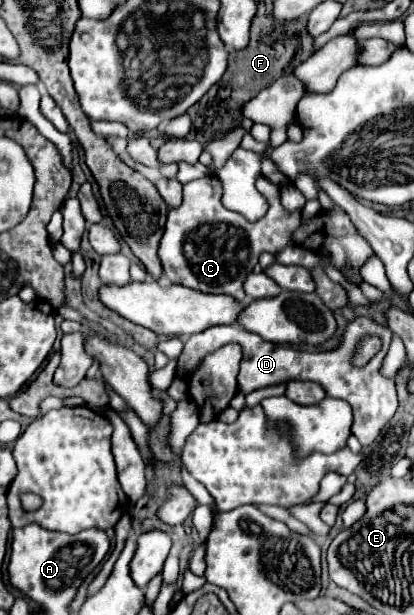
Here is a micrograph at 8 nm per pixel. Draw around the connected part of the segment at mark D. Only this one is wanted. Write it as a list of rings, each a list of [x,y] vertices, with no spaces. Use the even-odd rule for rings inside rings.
[[[357,317],[345,331],[343,343],[333,349],[333,351],[321,351],[321,353],[309,353],[309,351],[295,351],[291,347],[281,347],[271,341],[263,341],[259,335],[239,327],[239,325],[217,325],[209,327],[207,331],[195,333],[189,337],[185,343],[183,353],[179,355],[179,371],[191,373],[197,365],[199,359],[203,359],[205,353],[212,353],[219,347],[227,343],[239,343],[243,349],[243,361],[241,361],[241,373],[239,373],[239,389],[241,393],[251,393],[269,385],[279,385],[279,383],[289,383],[289,381],[315,381],[321,383],[323,389],[327,391],[329,397],[339,397],[351,403],[355,423],[353,423],[353,435],[359,439],[363,447],[371,445],[379,431],[385,427],[385,423],[393,417],[397,409],[397,391],[395,391],[395,381],[389,377],[381,375],[381,365],[387,355],[389,343],[391,343],[391,331],[385,325],[377,325],[375,321],[367,317]],[[367,335],[377,335],[381,339],[381,349],[377,355],[363,367],[353,365],[353,355],[357,351],[357,345],[367,337]]]

